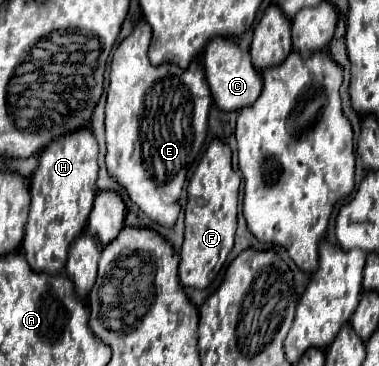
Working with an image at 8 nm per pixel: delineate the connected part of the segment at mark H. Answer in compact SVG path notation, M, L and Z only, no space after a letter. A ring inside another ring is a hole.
M89 127L61 135L39 155L39 167L31 175L31 209L21 249L35 271L59 273L67 261L67 249L87 225L97 193L97 143Z

